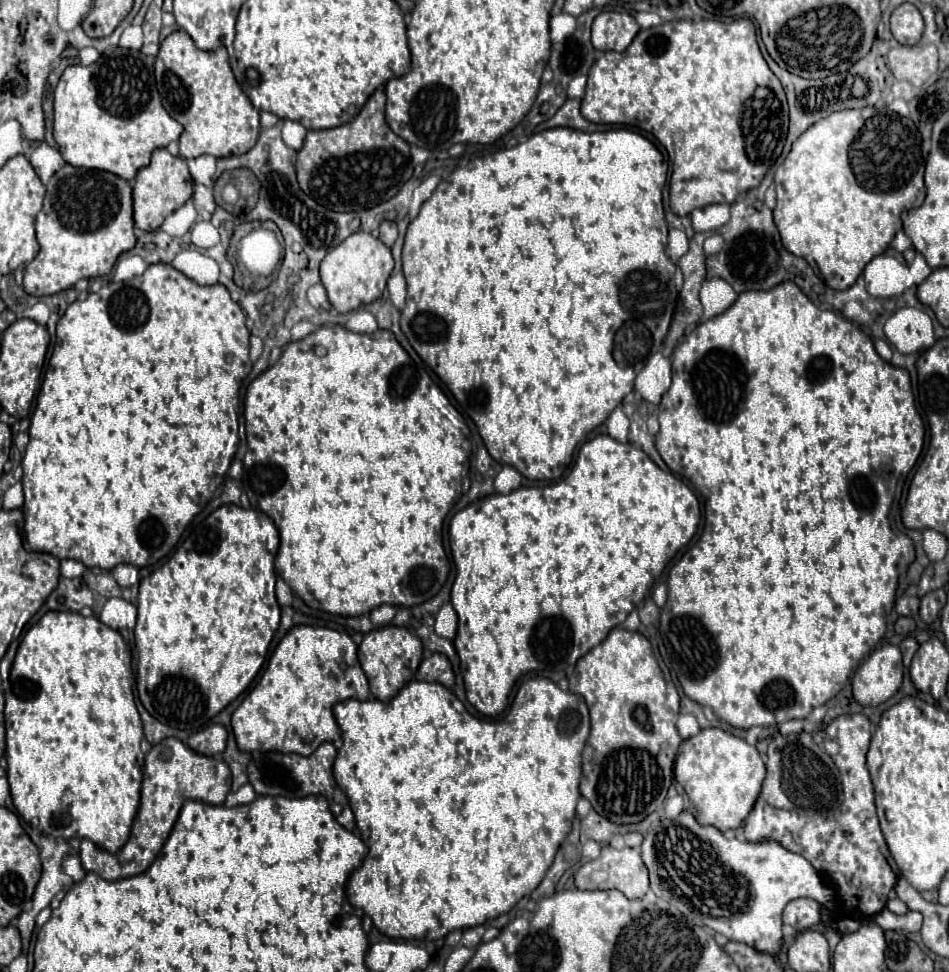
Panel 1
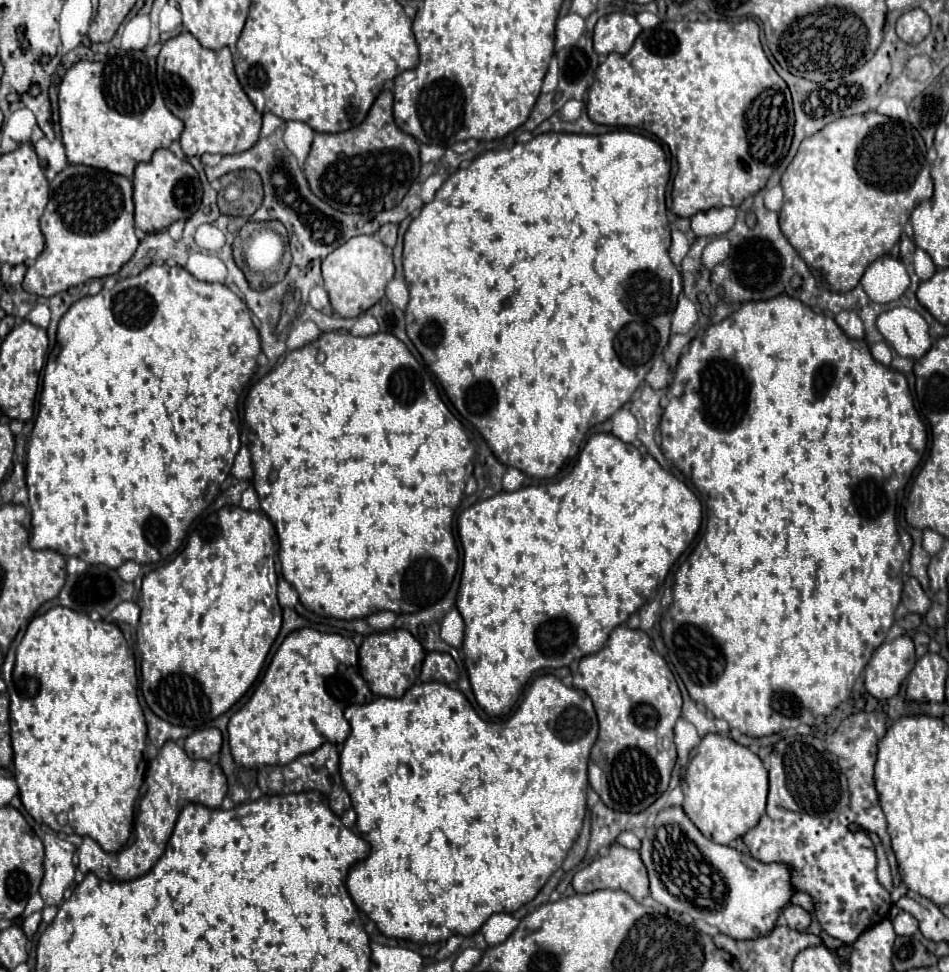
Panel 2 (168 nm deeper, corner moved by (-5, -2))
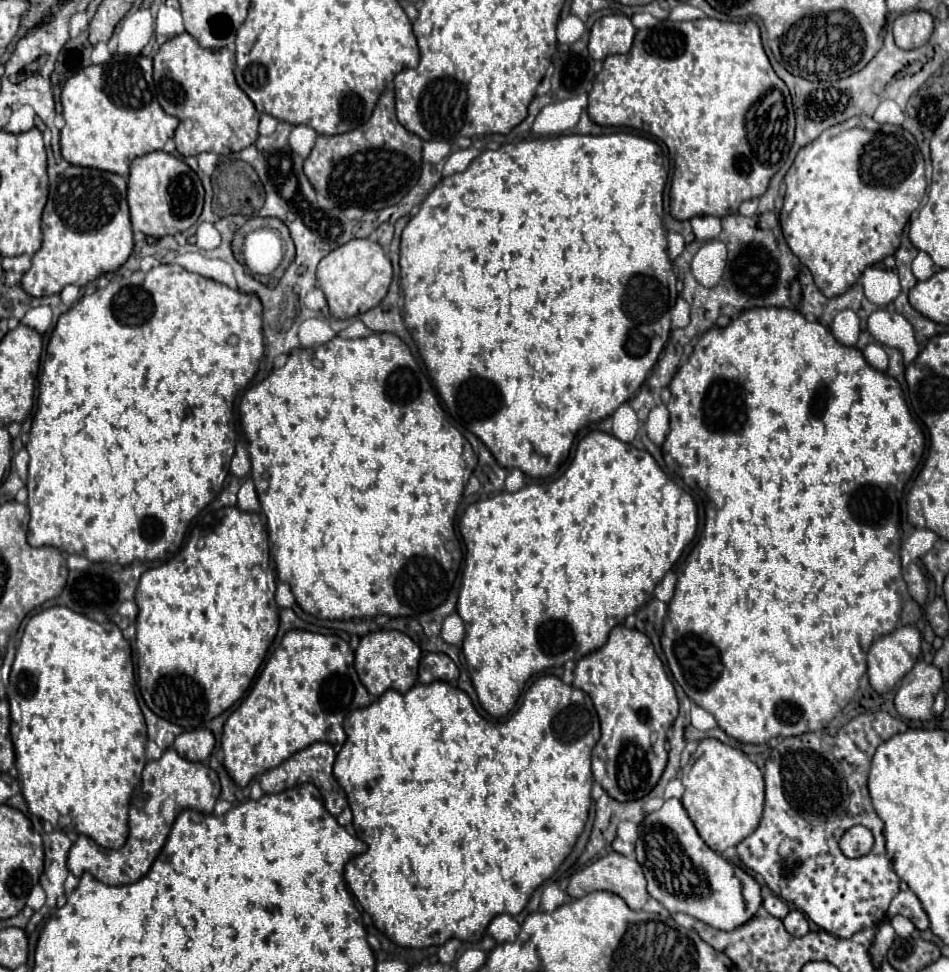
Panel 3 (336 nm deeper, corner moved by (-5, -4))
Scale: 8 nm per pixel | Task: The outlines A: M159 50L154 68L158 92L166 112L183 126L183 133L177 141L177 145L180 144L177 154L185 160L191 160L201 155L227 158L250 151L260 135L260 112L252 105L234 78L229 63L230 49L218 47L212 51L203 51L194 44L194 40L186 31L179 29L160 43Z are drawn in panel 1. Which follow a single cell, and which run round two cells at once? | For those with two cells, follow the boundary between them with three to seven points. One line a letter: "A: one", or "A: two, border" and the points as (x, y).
A: one

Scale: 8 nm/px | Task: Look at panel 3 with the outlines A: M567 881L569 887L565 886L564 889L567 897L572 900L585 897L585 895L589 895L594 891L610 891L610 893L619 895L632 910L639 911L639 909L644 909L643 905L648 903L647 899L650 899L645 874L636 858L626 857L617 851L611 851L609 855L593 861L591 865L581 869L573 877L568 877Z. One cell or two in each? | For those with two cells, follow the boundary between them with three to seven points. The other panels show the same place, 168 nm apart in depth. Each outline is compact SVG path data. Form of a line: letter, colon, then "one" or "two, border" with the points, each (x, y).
A: one

